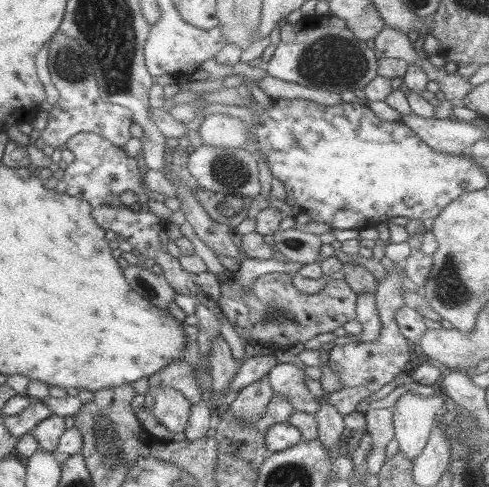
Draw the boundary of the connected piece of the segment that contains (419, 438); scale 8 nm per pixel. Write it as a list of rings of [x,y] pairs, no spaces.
[[[409,382],[409,385],[410,390],[398,397],[391,411],[394,438],[398,441],[399,450],[404,457],[414,461],[424,450],[436,414],[443,411],[448,397],[441,393],[423,397],[415,391],[414,384]]]

